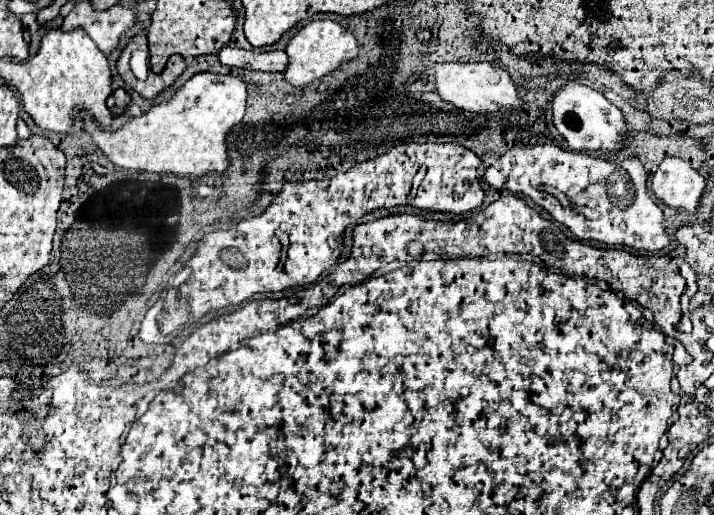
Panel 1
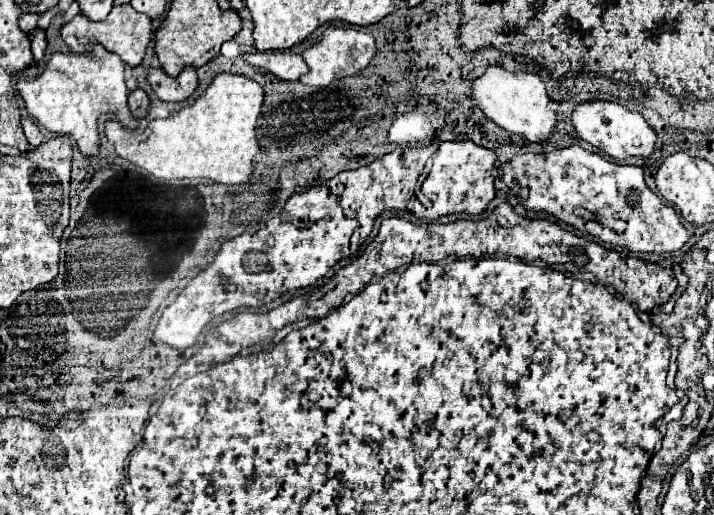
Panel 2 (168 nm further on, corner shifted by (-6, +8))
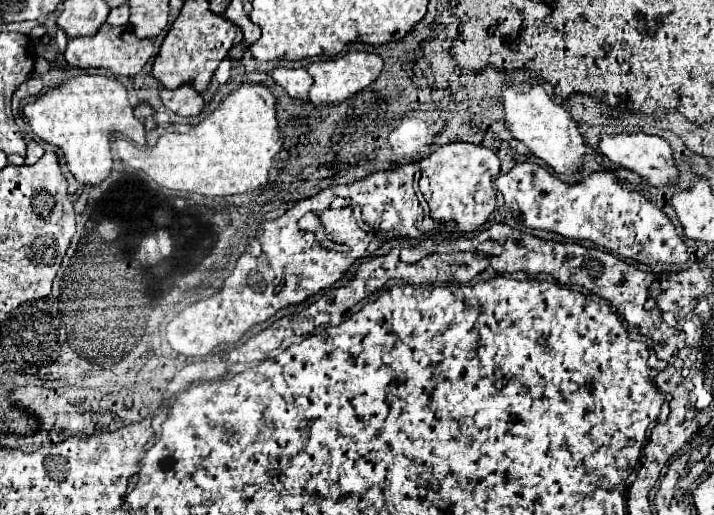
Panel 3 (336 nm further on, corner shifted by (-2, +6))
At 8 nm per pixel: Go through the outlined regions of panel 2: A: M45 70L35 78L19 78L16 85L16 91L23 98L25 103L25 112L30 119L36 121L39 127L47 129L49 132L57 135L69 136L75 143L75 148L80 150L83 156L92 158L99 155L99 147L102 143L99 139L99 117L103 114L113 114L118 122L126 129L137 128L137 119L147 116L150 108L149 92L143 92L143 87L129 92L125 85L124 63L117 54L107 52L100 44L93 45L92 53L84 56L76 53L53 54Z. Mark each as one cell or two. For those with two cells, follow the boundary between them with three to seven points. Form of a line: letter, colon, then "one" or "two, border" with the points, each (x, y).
A: two, border (130, 92), (127, 96), (127, 105), (132, 114), (138, 118)

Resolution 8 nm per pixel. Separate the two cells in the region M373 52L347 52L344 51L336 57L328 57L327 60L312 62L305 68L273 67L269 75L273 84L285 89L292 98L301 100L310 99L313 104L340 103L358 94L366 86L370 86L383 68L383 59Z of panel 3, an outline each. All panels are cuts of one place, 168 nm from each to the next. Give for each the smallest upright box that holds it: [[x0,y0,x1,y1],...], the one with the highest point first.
[[307,51,383,104],[269,66,313,100]]

